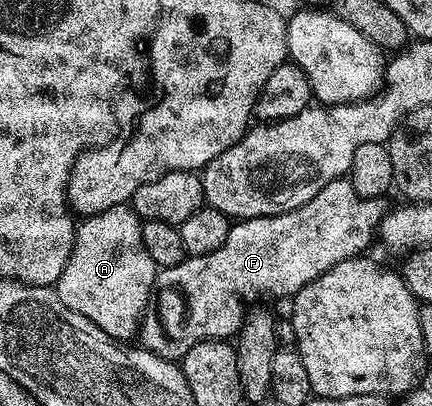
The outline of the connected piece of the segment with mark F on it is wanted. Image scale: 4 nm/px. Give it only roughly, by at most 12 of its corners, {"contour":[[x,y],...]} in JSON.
{"contour":[[348,177],[215,253],[162,267],[144,350],[229,341],[245,306],[296,295],[375,243]]}

